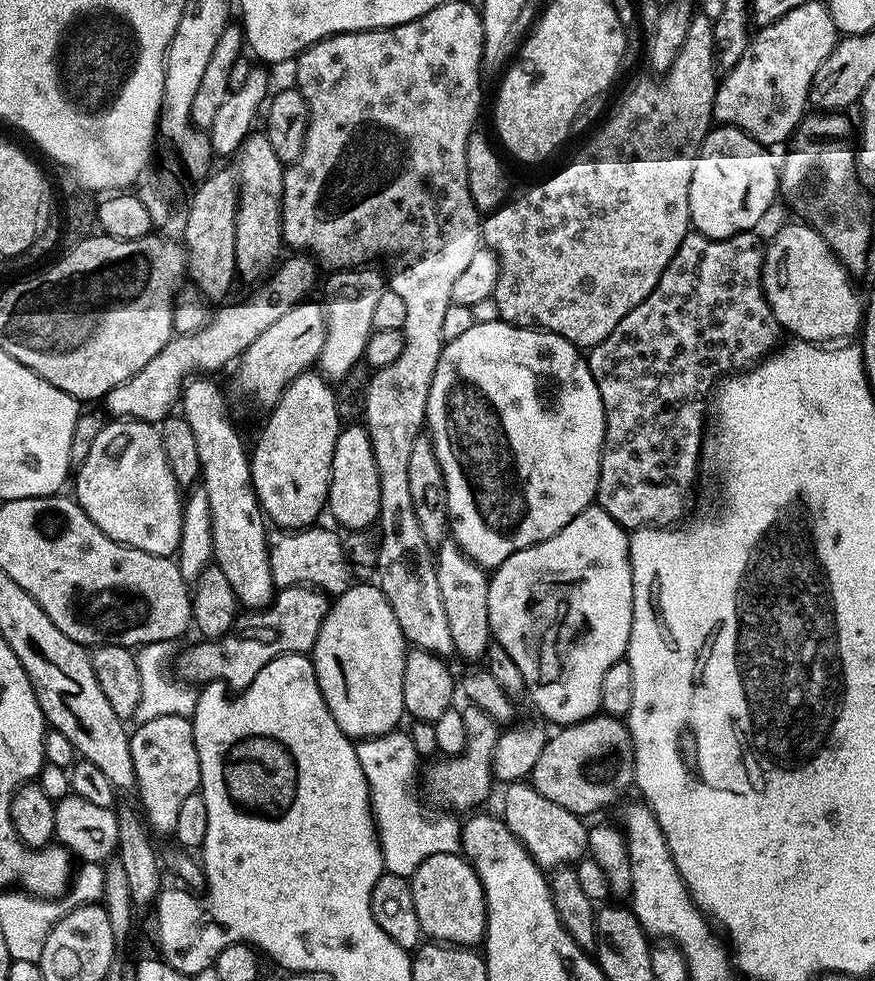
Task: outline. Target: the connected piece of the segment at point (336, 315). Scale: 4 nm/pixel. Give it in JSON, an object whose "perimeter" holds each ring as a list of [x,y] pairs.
{"perimeter":[[[376,266],[342,268],[329,276],[332,277],[324,284],[323,297],[326,342],[322,342],[318,368],[329,381],[337,382],[363,361],[366,342],[370,342],[374,331],[374,309],[385,290],[386,276]]]}

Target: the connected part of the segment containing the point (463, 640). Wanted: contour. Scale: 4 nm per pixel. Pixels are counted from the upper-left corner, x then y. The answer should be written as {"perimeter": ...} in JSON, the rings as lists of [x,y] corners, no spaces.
{"perimeter":[[[455,542],[441,543],[435,557],[438,591],[442,593],[442,606],[446,609],[450,638],[454,638],[454,653],[464,660],[476,660],[479,656],[481,659],[492,640],[489,573],[475,564]]]}

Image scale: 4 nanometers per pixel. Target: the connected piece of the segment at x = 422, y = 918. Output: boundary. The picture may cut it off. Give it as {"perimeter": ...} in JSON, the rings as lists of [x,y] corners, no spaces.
{"perimeter":[[[447,852],[426,858],[426,862],[422,862],[422,866],[414,870],[410,883],[420,930],[429,941],[476,946],[476,943],[484,940],[484,927],[488,917],[484,905],[484,887],[463,855]]]}

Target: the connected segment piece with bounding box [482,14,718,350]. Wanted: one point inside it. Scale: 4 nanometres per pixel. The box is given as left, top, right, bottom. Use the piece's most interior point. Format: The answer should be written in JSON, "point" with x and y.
{"point":[577,252]}

